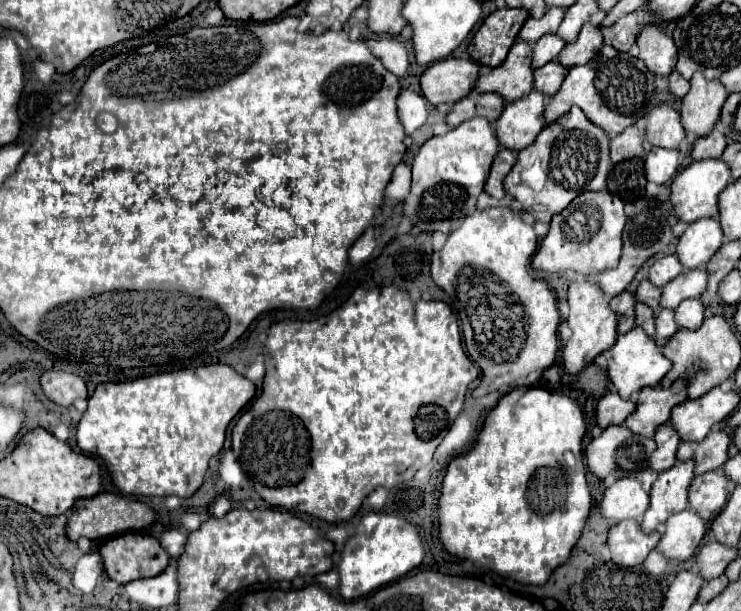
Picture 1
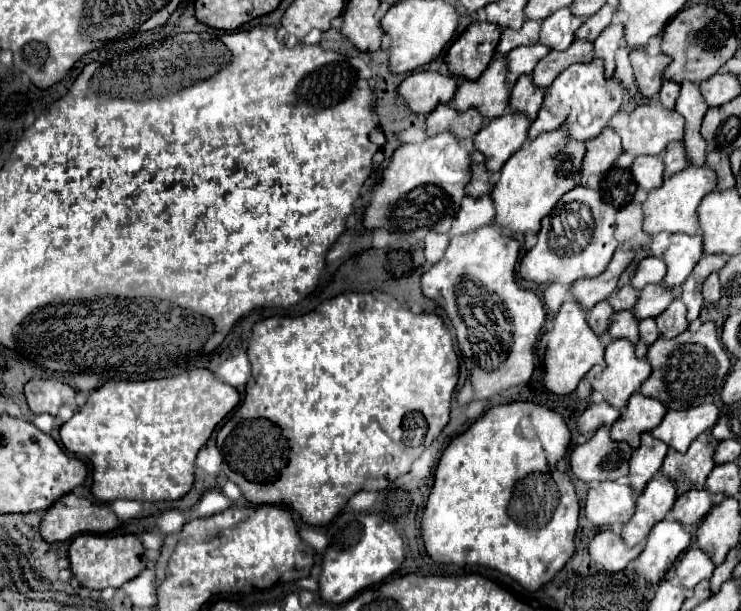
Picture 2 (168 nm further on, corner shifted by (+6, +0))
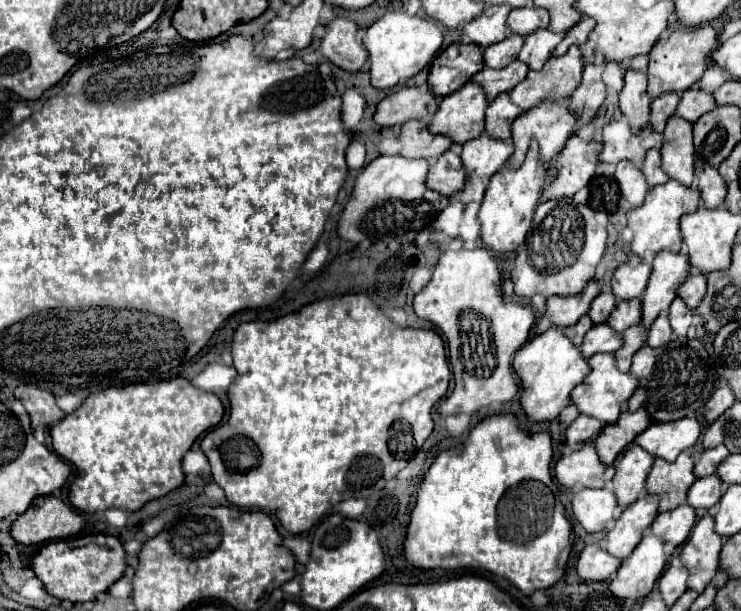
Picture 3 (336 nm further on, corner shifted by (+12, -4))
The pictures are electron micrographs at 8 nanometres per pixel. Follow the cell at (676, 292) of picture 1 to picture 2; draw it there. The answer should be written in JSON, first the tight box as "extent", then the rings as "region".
{"extent":[634,284,674,320],"region":[[[662,284],[646,286],[640,292],[640,298],[634,306],[634,318],[644,320],[644,318],[660,316],[666,310],[666,306],[672,302],[672,298],[674,298],[674,290],[668,290]]]}

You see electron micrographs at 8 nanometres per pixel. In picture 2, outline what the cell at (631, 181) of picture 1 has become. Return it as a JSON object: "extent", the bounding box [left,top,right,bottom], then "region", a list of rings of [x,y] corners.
{"extent":[600,168,636,210],"region":[[[610,168],[606,174],[600,178],[600,190],[602,200],[610,202],[616,210],[632,202],[632,196],[636,192],[636,182],[632,180],[630,170],[622,168]]]}

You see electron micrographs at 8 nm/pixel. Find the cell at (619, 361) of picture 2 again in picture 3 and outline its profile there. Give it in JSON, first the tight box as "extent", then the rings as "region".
{"extent":[572,354,638,424],"region":[[[594,354],[590,358],[592,372],[572,390],[572,402],[578,406],[582,414],[600,418],[604,424],[612,424],[618,420],[620,412],[624,410],[624,404],[628,398],[634,394],[638,386],[638,378],[632,374],[624,374],[616,366],[616,356],[614,354]]]}

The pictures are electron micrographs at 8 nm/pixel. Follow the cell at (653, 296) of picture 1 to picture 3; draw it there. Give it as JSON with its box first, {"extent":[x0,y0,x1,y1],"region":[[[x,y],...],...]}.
{"extent":[588,292,618,324],"region":[[[608,292],[608,294],[598,294],[598,296],[594,298],[594,302],[592,302],[592,306],[590,306],[588,316],[590,316],[596,324],[606,322],[608,316],[612,314],[612,310],[616,308],[616,304],[618,304],[618,300],[616,300],[616,296],[614,296],[612,292]]]}

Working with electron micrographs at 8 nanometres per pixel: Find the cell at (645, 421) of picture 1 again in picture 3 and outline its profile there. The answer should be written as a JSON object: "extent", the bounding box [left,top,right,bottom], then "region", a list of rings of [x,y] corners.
{"extent":[596,408,652,464],"region":[[[638,408],[636,412],[624,410],[616,424],[604,426],[600,436],[596,438],[596,450],[604,464],[612,464],[616,456],[638,436],[642,430],[646,430],[652,424],[648,412],[644,408]]]}

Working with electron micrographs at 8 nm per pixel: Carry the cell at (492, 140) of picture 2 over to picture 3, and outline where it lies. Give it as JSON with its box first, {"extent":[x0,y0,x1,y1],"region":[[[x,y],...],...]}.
{"extent":[450,134,512,204],"region":[[[482,134],[470,142],[464,142],[462,162],[468,170],[468,182],[464,184],[464,190],[460,190],[460,194],[452,194],[450,200],[460,200],[464,204],[482,200],[492,174],[500,166],[504,166],[512,154],[512,142],[502,142],[498,138],[492,138],[490,134]]]}

